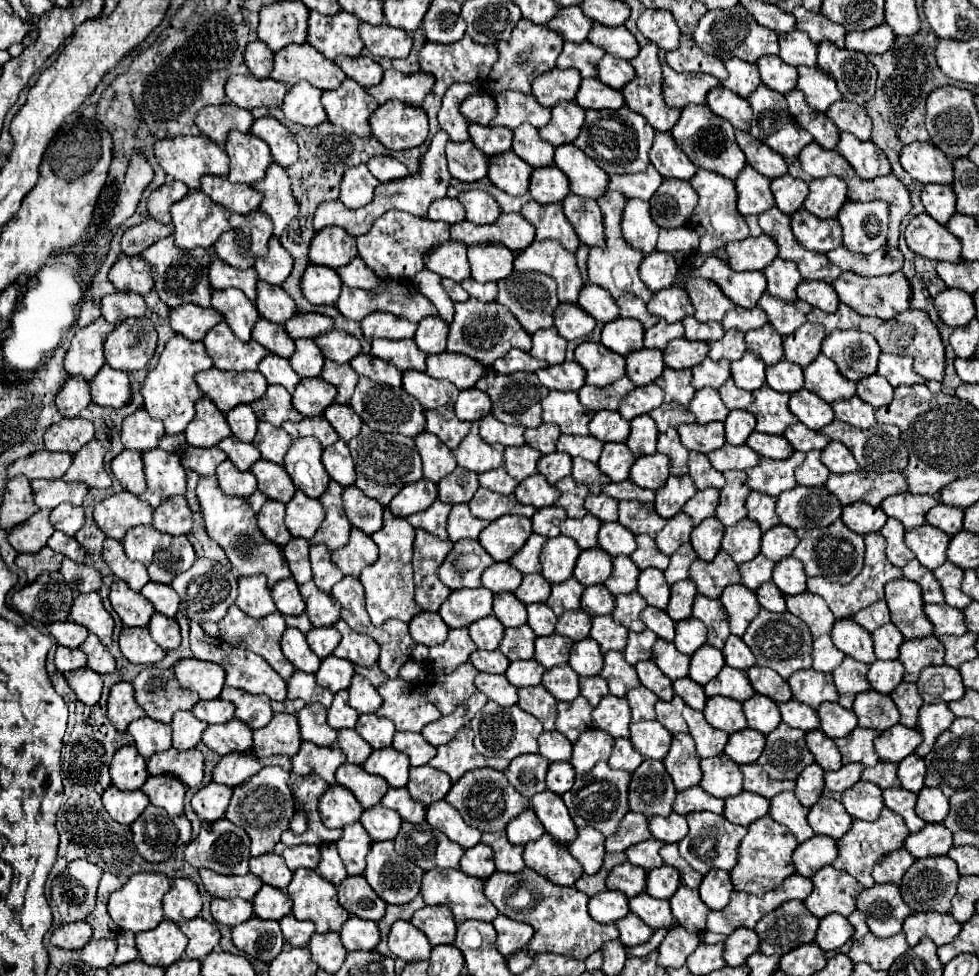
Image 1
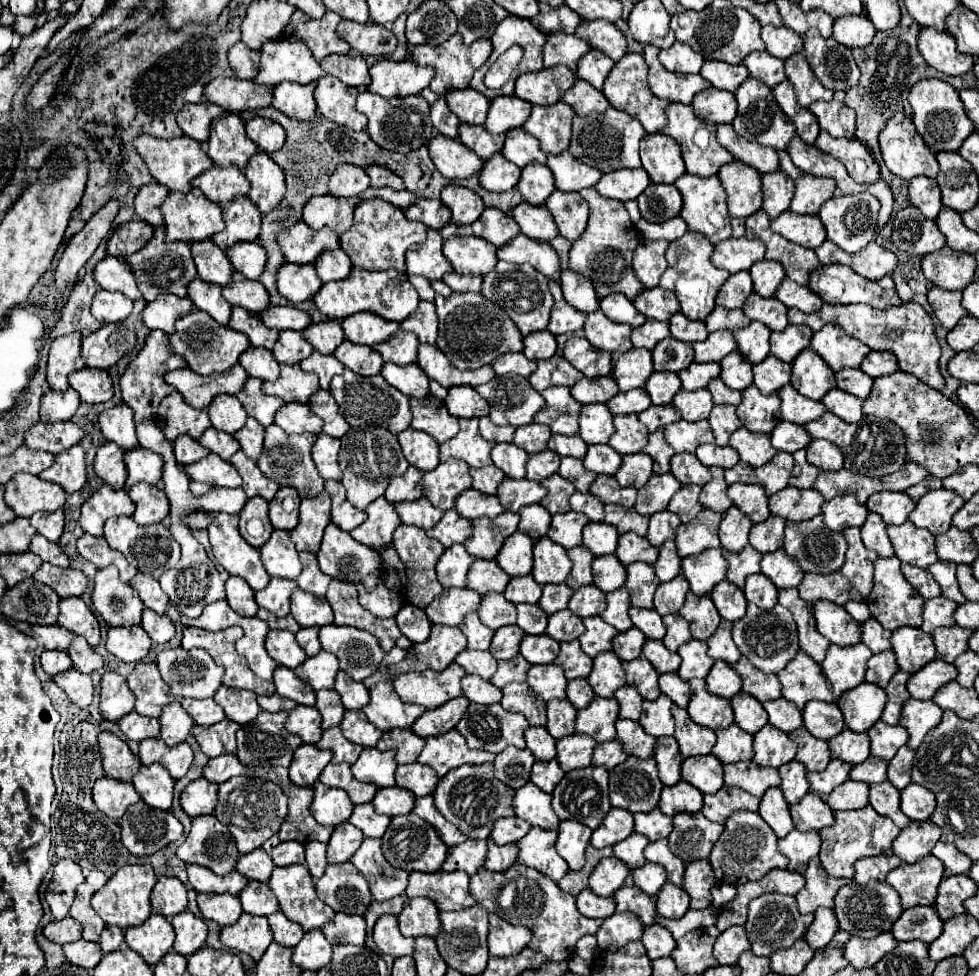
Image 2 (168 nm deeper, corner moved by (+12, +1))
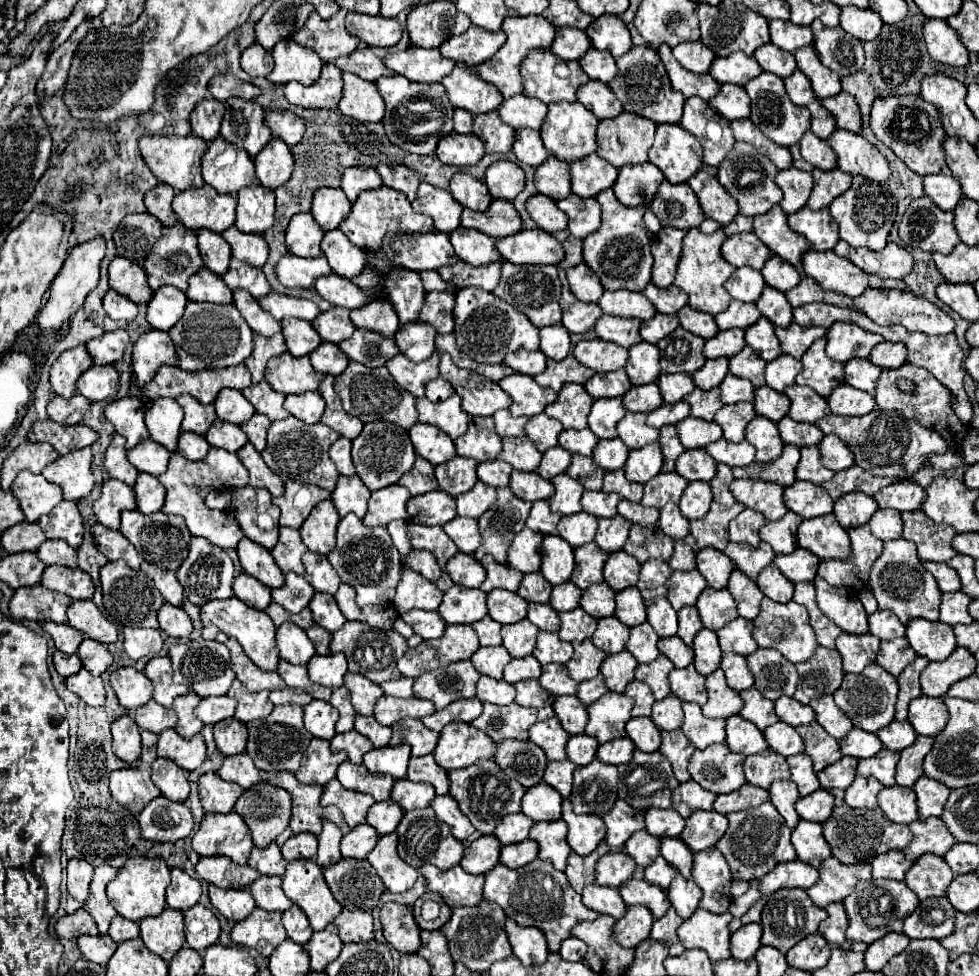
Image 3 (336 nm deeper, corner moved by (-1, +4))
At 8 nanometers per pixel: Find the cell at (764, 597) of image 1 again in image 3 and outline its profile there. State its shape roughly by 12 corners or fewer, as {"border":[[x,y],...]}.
{"border":[[774,564],[756,578],[762,594],[790,602],[794,584]]}

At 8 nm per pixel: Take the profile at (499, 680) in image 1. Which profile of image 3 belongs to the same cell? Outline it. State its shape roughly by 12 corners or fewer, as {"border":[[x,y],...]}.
{"border":[[480,676],[476,698],[492,704],[512,704],[514,686]]}

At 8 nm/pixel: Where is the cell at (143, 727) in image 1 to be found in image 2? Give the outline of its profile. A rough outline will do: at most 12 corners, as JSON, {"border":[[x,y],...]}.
{"border":[[127,713],[119,727],[127,739],[159,737],[159,719]]}

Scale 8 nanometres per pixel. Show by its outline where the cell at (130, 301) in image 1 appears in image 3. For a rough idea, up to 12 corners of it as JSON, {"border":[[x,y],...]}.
{"border":[[114,290],[104,310],[112,320],[134,320],[138,306]]}

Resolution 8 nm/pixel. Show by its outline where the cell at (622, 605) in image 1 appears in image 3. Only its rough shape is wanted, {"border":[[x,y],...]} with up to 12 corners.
{"border":[[636,586],[616,594],[616,618],[628,628],[646,622]]}

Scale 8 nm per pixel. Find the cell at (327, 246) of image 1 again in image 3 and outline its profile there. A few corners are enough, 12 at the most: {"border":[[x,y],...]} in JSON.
{"border":[[312,214],[286,228],[290,254],[320,258],[324,230]]}

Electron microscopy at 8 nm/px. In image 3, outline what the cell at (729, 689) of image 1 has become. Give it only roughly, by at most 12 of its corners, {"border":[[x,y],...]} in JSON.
{"border":[[724,654],[722,666],[732,690],[754,686],[746,658]]}

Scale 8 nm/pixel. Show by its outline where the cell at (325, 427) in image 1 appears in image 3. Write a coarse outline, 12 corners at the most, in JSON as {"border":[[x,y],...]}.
{"border":[[318,392],[286,396],[284,408],[306,424],[322,418]]}

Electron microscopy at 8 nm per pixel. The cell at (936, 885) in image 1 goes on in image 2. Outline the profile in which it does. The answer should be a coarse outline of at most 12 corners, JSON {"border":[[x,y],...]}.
{"border":[[927,855],[885,881],[903,909],[933,905],[943,863]]}

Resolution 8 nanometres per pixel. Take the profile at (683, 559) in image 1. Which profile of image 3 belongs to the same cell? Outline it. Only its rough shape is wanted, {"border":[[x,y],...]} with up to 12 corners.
{"border":[[694,538],[674,542],[672,570],[694,570]]}

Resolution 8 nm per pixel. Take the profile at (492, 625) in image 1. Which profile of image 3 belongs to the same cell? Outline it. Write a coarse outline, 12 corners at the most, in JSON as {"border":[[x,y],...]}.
{"border":[[490,616],[474,622],[472,628],[480,646],[502,644],[500,624]]}

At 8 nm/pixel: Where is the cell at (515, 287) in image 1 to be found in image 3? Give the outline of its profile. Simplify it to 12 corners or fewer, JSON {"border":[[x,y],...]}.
{"border":[[502,262],[494,296],[536,328],[562,320],[556,266]]}

